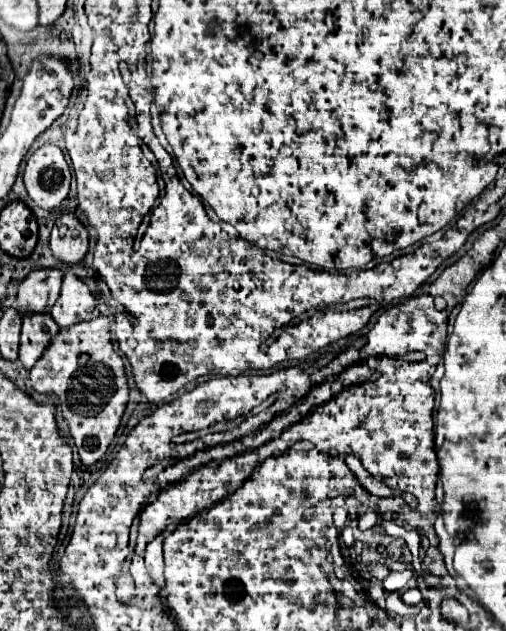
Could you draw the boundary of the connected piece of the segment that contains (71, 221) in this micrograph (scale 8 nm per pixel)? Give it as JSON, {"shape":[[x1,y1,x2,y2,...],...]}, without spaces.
{"shape":[[62,214,58,216,52,234,50,234,50,250,52,254,62,260,76,264,88,252,88,232,76,214]]}

